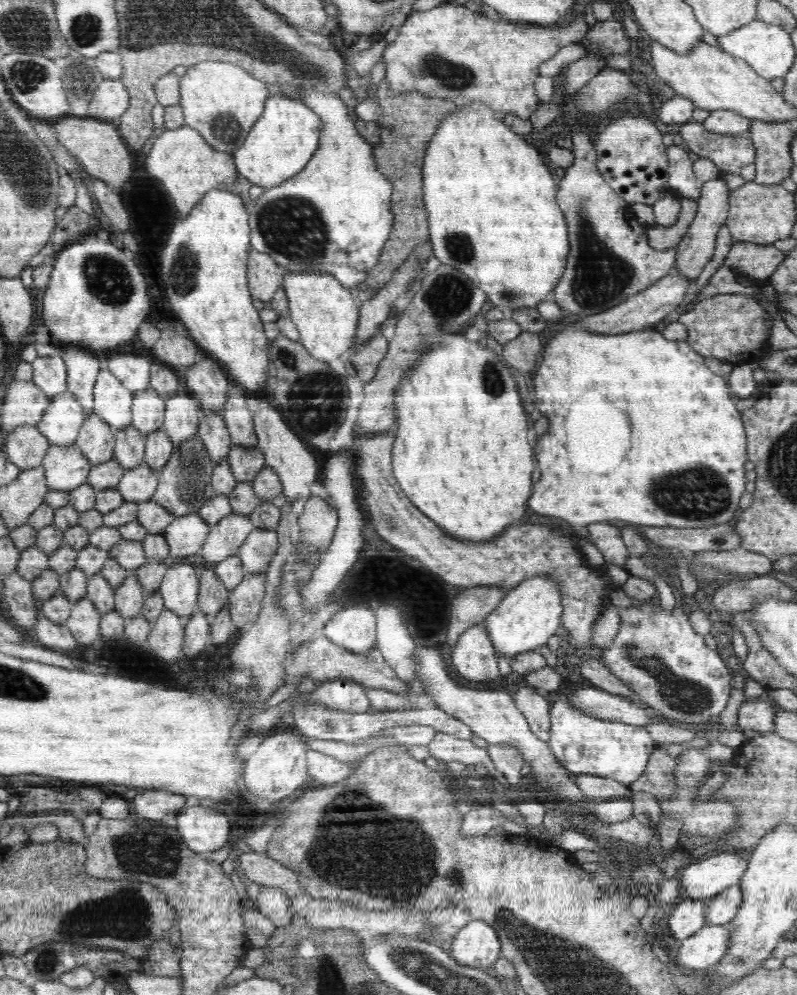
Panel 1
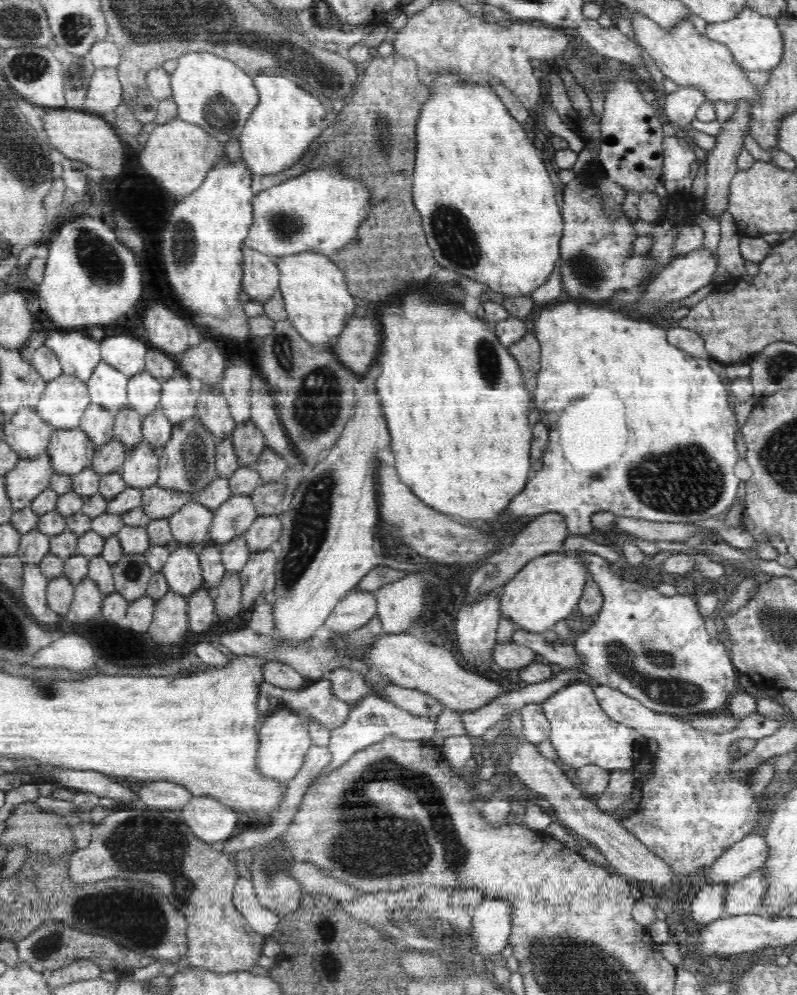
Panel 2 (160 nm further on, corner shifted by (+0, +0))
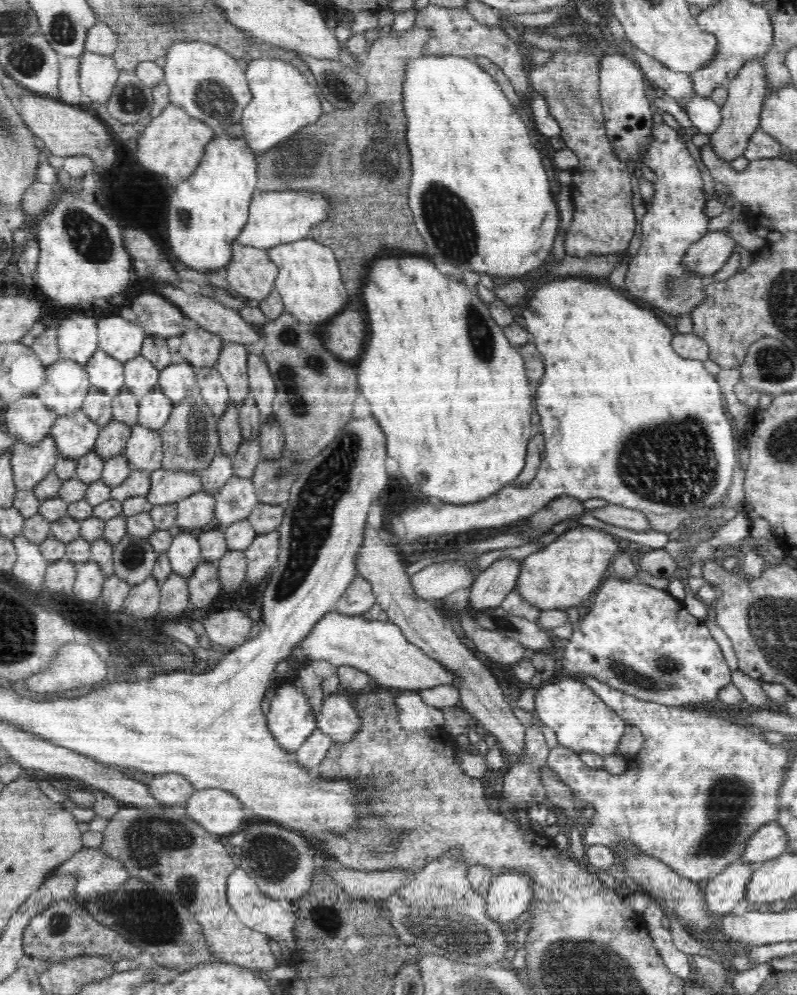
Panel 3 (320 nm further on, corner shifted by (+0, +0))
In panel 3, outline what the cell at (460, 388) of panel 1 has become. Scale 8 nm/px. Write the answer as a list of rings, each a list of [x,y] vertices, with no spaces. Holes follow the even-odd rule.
[[[384,258],[370,268],[364,291],[359,294],[361,309],[368,319],[369,334],[364,352],[356,361],[358,372],[358,390],[370,404],[371,416],[376,417],[387,438],[387,453],[394,462],[394,472],[404,476],[411,485],[416,485],[428,496],[436,496],[442,503],[455,506],[468,506],[484,502],[506,486],[511,486],[514,479],[525,467],[525,456],[529,440],[537,427],[530,421],[534,391],[528,388],[529,380],[525,375],[523,356],[508,341],[503,329],[496,324],[490,315],[489,305],[478,297],[475,288],[466,287],[466,283],[458,282],[456,276],[446,276],[440,272],[430,259],[418,258]]]

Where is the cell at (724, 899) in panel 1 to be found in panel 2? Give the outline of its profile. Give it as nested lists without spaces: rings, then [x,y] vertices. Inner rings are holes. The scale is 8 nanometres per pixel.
[[[758,869],[754,870],[737,880],[736,883],[728,885],[726,892],[726,911],[730,915],[755,914],[758,906],[761,906],[765,884]]]

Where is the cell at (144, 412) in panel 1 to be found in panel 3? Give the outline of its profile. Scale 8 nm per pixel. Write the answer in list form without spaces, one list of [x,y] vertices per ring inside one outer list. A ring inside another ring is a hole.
[[[141,354],[123,365],[125,388],[135,398],[144,398],[144,396],[149,394],[150,389],[154,385],[158,385],[159,370]]]

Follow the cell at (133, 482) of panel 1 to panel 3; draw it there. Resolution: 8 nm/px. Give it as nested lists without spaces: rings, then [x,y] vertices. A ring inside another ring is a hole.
[[[134,425],[127,440],[124,455],[128,457],[130,470],[142,470],[151,473],[162,467],[164,453],[162,437],[159,431]]]

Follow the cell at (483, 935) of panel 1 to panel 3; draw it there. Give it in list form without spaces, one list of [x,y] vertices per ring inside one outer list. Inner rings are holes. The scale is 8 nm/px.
[[[504,872],[491,880],[486,892],[486,916],[497,926],[516,920],[529,907],[531,880]]]

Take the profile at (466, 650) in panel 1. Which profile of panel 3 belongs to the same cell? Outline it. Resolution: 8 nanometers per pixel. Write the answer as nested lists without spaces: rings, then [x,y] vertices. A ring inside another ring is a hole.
[[[502,558],[490,564],[486,570],[482,570],[472,584],[469,605],[472,609],[483,611],[484,609],[502,607],[504,598],[514,590],[523,562]]]

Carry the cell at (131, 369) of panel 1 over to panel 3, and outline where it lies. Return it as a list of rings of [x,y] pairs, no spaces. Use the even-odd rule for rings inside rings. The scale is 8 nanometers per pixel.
[[[115,312],[97,316],[99,347],[118,362],[128,363],[141,354],[146,332],[142,326],[120,317]]]

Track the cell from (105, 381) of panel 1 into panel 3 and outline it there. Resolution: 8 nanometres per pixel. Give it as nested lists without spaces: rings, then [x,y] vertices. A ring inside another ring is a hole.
[[[100,347],[85,364],[91,386],[102,391],[102,394],[110,395],[110,398],[116,398],[125,386],[123,368],[122,363],[107,355]]]

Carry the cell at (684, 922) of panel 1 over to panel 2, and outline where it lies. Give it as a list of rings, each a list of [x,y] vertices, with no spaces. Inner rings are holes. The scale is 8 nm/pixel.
[[[710,883],[694,893],[691,902],[691,914],[693,920],[706,925],[718,920],[719,918],[728,917],[726,911],[726,892],[728,885],[724,883]]]

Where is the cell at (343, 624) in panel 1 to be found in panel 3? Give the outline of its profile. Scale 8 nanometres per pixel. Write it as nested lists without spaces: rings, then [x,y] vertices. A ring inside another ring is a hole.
[[[358,575],[336,604],[334,611],[344,615],[362,615],[374,604],[376,600],[369,582]]]

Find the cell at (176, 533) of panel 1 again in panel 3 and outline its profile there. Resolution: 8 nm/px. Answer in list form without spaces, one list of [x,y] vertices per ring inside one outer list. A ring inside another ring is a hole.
[[[201,491],[176,503],[177,525],[182,531],[206,528],[215,516],[215,497]]]

